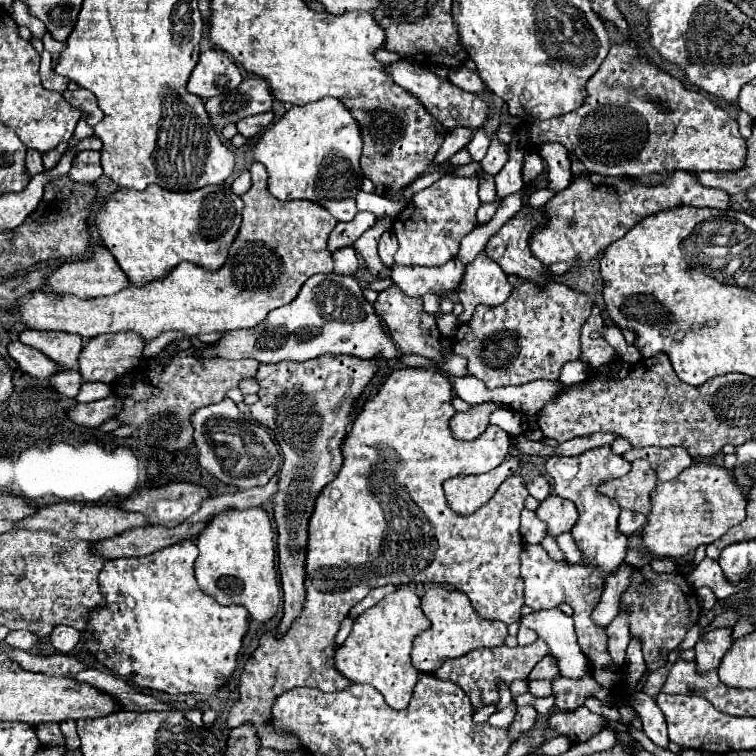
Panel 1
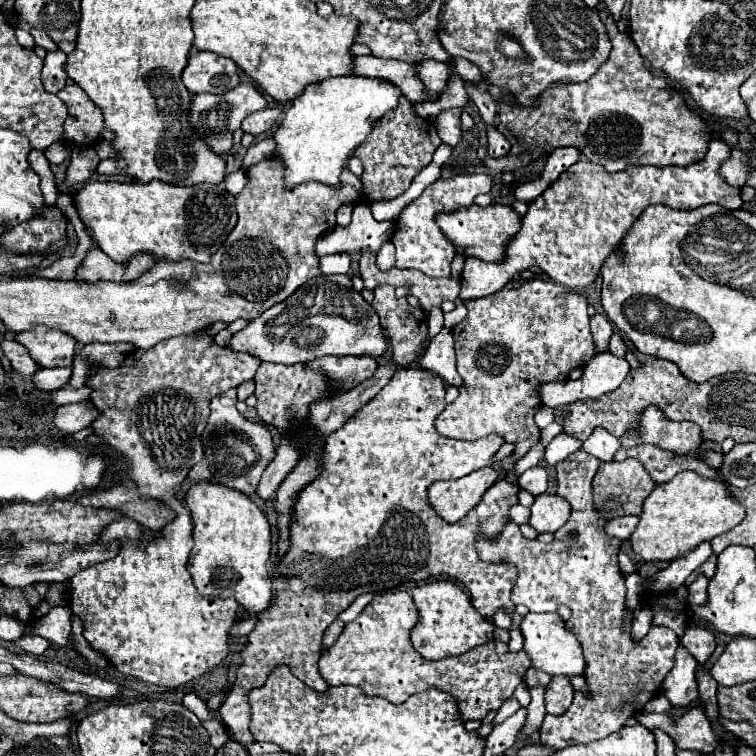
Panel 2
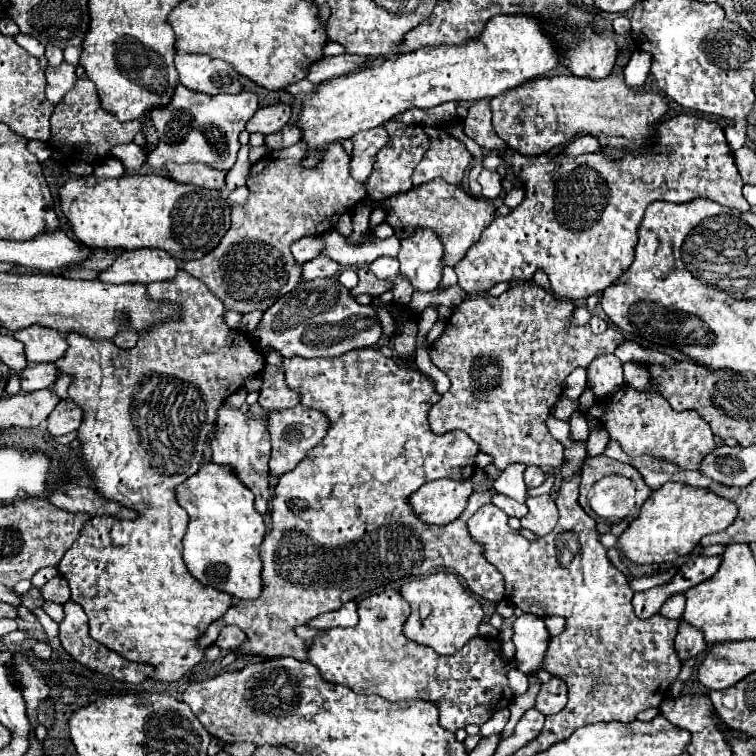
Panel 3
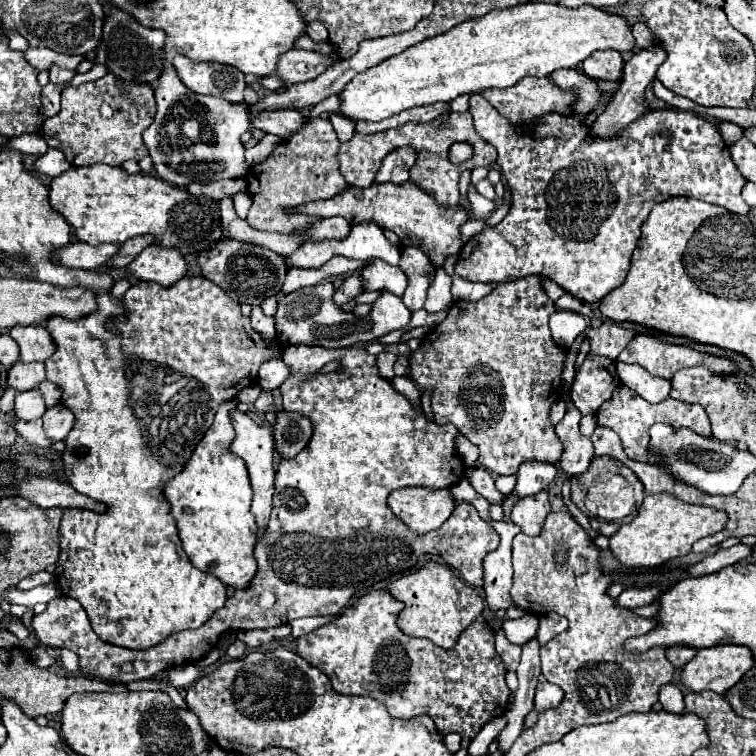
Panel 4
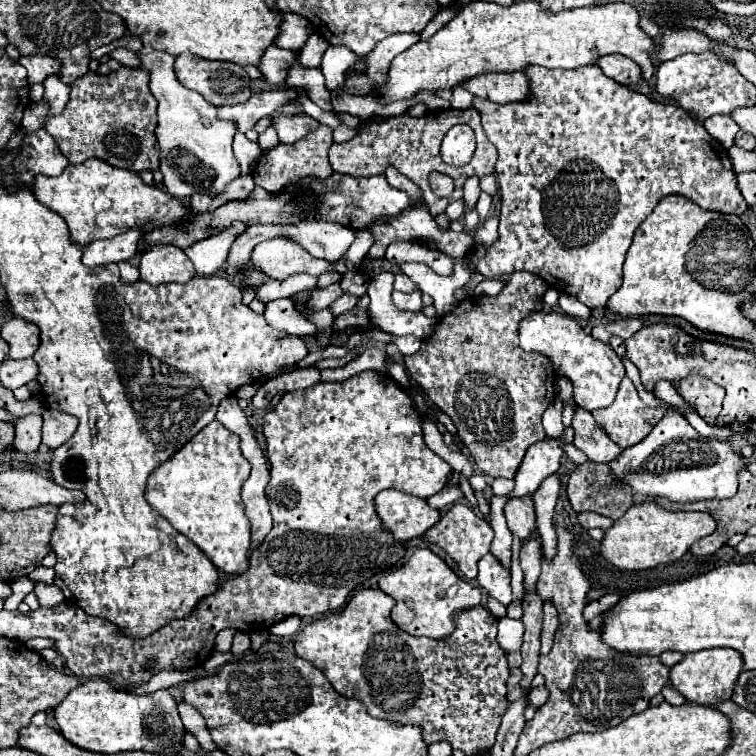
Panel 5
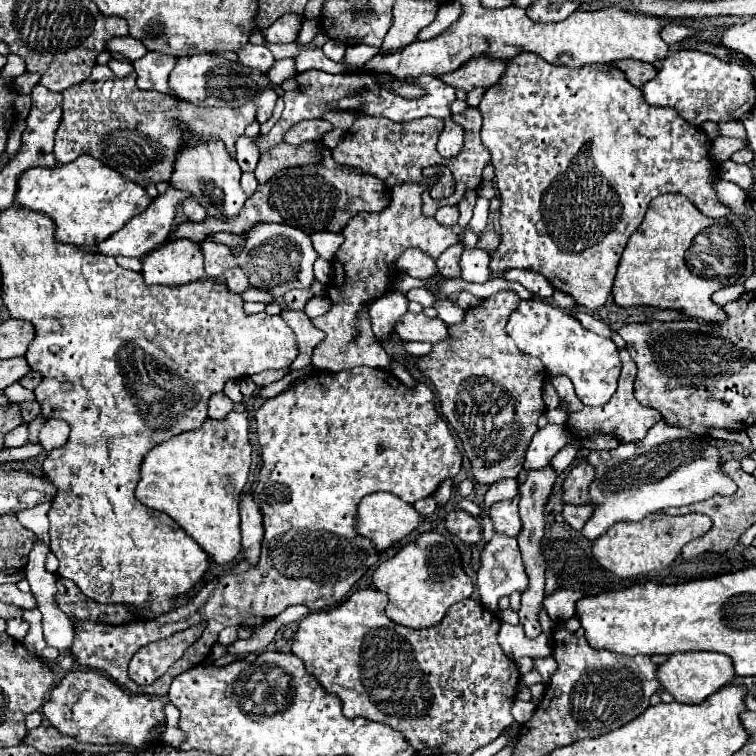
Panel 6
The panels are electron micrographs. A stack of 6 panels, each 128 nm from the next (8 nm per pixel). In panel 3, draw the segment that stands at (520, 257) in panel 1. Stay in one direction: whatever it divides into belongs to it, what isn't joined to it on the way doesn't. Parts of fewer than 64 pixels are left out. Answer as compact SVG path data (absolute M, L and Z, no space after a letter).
M432 180L428 184L414 186L408 192L400 192L382 202L364 200L370 206L382 206L386 210L386 222L394 228L396 236L408 238L418 230L432 230L444 246L444 266L456 266L468 248L480 238L480 232L494 220L494 206L486 200L472 198L462 188L446 184L444 180Z

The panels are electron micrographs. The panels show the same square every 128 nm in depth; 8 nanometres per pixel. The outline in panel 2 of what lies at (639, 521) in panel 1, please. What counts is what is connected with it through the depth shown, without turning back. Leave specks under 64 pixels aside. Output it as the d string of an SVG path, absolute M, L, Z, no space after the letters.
M620 516L620 518L612 518L610 522L606 522L606 534L608 536L616 536L620 540L630 538L630 534L634 532L638 524L638 516Z

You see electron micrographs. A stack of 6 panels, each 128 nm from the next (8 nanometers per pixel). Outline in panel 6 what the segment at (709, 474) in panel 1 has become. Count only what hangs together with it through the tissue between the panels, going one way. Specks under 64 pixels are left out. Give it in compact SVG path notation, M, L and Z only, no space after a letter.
M656 512L652 516L646 516L640 524L616 524L616 528L610 528L594 542L592 554L604 570L612 572L618 578L658 572L674 562L684 544L704 536L710 530L710 524L710 518L704 514L668 516L664 512Z

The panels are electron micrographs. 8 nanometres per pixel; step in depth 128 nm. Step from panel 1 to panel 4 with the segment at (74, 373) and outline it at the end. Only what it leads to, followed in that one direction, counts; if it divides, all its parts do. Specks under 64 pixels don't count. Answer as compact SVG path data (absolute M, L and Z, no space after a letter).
M16 362L8 370L8 386L18 390L18 392L36 388L44 378L46 378L46 374L44 374L42 362L30 362L30 364Z

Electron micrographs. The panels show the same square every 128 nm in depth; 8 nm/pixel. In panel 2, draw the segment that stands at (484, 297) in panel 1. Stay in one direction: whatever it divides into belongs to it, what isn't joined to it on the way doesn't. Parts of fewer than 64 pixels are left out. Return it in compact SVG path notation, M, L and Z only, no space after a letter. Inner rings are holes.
M712 132L708 152L690 166L628 166L622 172L610 174L600 168L600 164L584 160L572 164L570 170L562 172L560 178L542 192L542 196L528 202L528 212L522 218L520 232L508 240L502 262L466 258L462 270L464 278L460 276L460 298L476 300L490 296L502 290L502 286L518 272L536 266L556 284L570 290L582 290L598 278L606 258L620 252L624 234L650 204L670 204L670 208L678 210L690 210L710 202L728 210L742 208L744 202L740 198L740 188L730 186L720 174L720 164L730 158L730 152L730 146ZM458 303L455 309L444 314L444 327L452 329L454 324L461 322L467 315L467 308L462 303Z

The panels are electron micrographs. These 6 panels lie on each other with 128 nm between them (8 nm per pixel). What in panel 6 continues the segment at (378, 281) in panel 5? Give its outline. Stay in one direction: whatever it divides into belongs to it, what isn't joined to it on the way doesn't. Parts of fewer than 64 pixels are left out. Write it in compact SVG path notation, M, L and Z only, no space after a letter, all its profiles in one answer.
M406 314L398 320L396 332L402 340L422 340L430 344L450 342L452 336L448 326L440 318L426 318L424 314Z

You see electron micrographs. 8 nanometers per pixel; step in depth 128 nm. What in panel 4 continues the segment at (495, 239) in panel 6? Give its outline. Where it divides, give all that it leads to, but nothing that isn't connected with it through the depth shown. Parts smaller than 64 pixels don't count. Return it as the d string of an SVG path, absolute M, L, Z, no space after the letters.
M506 202L506 204L502 204L498 210L494 210L494 212L490 214L490 218L486 220L486 226L488 226L488 228L494 228L496 224L500 224L500 222L502 222L502 218L506 216L508 208L510 208L510 202Z

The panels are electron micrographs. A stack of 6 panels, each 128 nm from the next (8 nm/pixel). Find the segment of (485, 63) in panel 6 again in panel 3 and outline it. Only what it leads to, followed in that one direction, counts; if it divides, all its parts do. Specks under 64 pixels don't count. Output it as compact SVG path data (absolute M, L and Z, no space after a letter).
M612 72L612 76L604 80L590 80L590 78L576 78L576 76L542 76L532 78L524 82L520 88L514 88L512 92L504 92L504 96L494 96L490 100L492 108L492 124L496 134L512 148L524 154L540 154L550 152L562 144L566 144L570 138L580 134L592 134L600 138L602 148L606 148L606 154L610 156L622 156L622 152L628 150L640 150L646 146L646 138L656 128L658 120L668 110L666 100L660 98L660 94L642 90L640 94L632 92L624 84L622 72Z

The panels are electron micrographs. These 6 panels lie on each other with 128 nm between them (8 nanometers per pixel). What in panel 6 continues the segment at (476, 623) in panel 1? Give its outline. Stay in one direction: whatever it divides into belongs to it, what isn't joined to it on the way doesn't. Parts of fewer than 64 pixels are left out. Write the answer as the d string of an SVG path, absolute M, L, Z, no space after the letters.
M422 532L392 558L380 564L372 576L374 588L388 594L386 616L408 628L428 628L444 618L444 612L474 592L474 584L462 568L458 546L438 532Z

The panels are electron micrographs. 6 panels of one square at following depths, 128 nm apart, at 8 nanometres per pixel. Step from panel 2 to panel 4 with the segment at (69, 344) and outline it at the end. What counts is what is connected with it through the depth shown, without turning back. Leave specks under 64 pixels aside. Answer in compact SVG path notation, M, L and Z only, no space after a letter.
M30 324L30 326L14 326L10 330L10 336L16 340L20 348L20 360L22 362L34 362L34 360L46 360L54 352L54 342L44 326Z

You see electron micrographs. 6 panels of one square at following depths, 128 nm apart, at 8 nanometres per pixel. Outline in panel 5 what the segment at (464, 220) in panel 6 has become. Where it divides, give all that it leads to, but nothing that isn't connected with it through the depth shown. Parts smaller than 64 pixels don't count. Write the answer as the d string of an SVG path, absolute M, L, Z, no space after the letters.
M468 178L468 182L464 184L464 212L470 212L476 206L478 194L480 194L478 178Z

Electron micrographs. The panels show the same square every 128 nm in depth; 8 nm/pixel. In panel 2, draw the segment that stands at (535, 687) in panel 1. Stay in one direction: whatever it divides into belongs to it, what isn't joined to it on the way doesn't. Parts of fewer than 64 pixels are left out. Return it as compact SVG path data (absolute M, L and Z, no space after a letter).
M530 688L530 694L532 694L532 702L528 704L528 716L526 716L526 722L520 730L520 736L522 738L530 738L534 732L540 730L542 722L544 722L544 716L546 716L546 710L544 710L544 688Z

